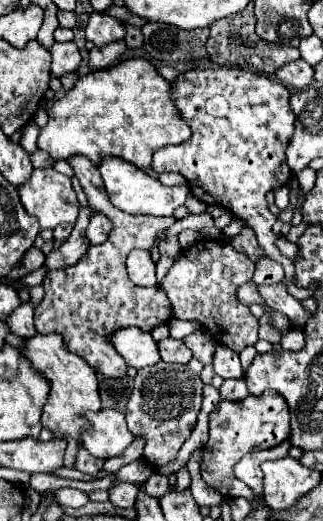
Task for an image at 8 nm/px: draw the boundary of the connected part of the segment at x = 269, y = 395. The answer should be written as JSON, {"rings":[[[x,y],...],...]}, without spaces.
{"rings":[[[263,392],[263,396],[247,396],[239,402],[221,400],[217,410],[209,416],[209,442],[203,446],[203,460],[201,460],[201,478],[207,486],[215,488],[227,498],[247,498],[255,504],[259,498],[247,488],[243,482],[237,482],[233,474],[233,466],[249,452],[273,448],[287,440],[291,432],[289,424],[289,408],[287,402],[277,392]]]}

